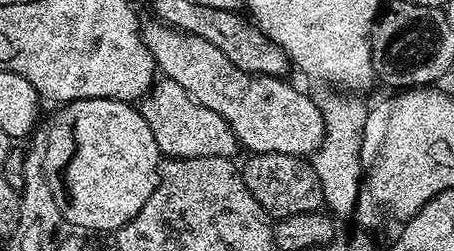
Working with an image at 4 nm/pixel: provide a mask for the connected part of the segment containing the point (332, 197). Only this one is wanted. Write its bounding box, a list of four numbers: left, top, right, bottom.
[310,93,368,212]

